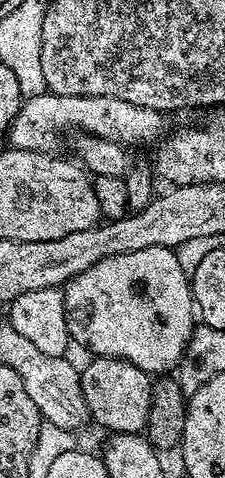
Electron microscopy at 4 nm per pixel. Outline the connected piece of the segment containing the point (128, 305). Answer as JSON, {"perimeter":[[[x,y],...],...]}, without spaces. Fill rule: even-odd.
{"perimeter":[[[149,248],[148,250],[132,250],[128,254],[116,254],[108,256],[88,266],[86,270],[71,277],[64,285],[64,306],[66,307],[66,325],[70,331],[71,341],[75,345],[83,344],[94,356],[111,356],[132,362],[140,370],[148,374],[170,374],[178,367],[179,360],[182,359],[182,352],[186,349],[186,343],[190,341],[190,336],[196,327],[196,309],[194,307],[194,293],[191,281],[180,268],[177,261],[177,254],[169,248]]]}

